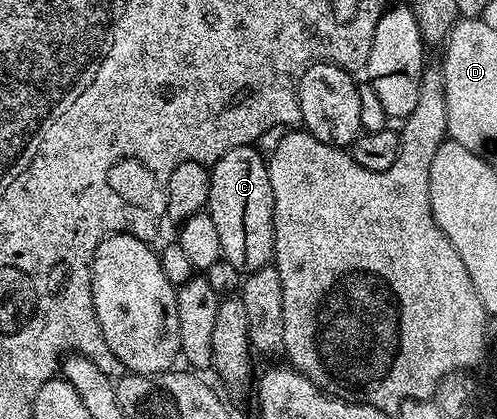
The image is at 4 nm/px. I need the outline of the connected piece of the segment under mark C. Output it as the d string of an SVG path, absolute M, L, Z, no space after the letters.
M240 145L212 162L207 211L219 230L221 256L244 275L273 260L273 196L266 158L253 145Z

